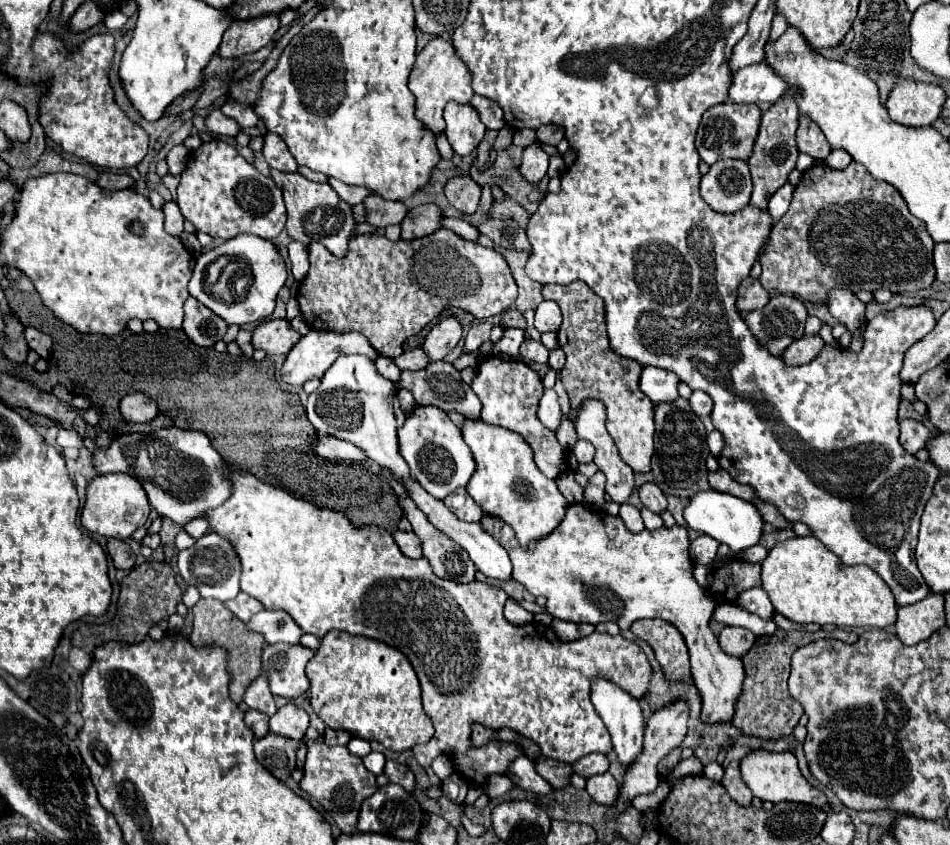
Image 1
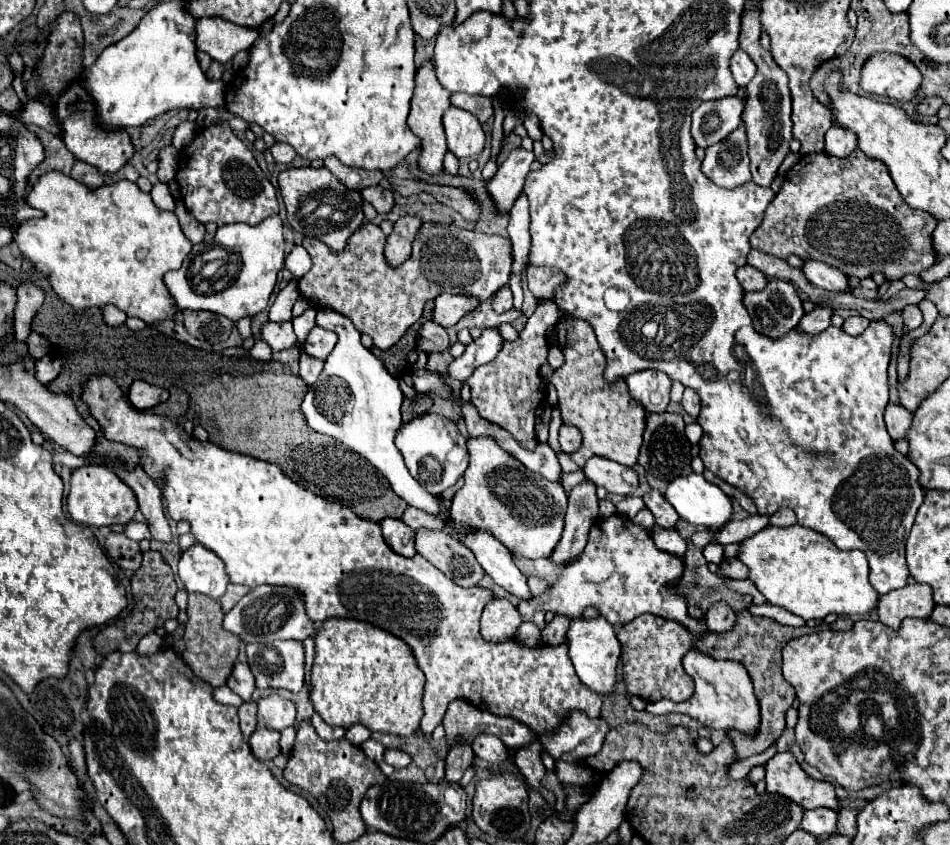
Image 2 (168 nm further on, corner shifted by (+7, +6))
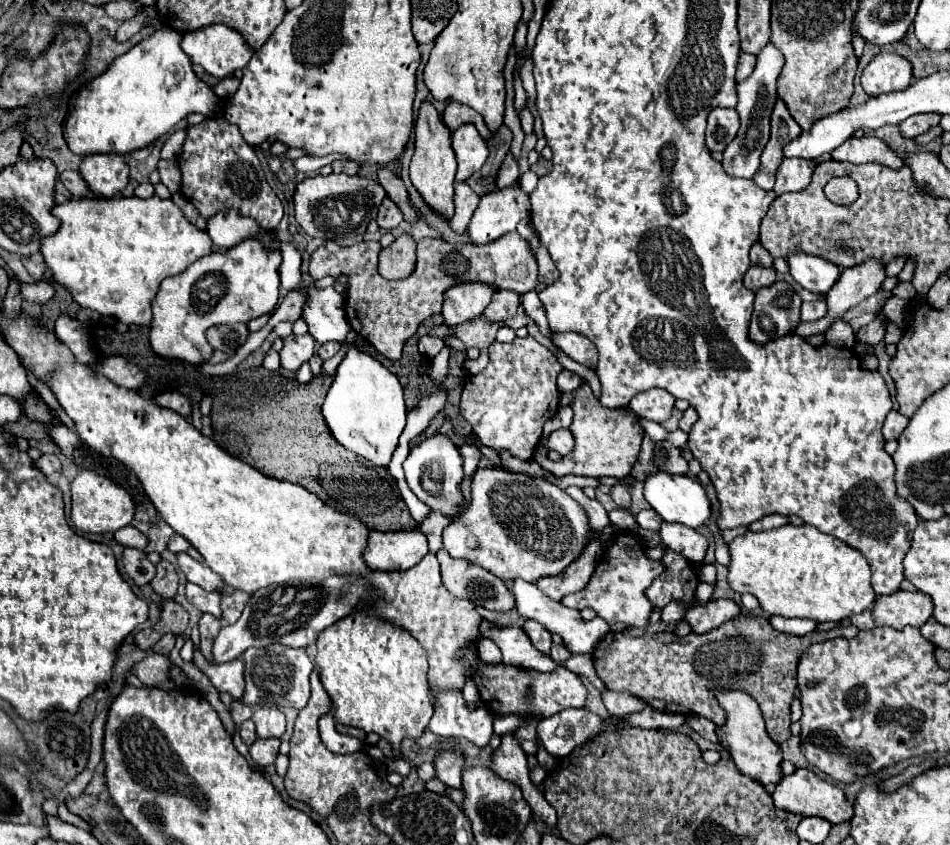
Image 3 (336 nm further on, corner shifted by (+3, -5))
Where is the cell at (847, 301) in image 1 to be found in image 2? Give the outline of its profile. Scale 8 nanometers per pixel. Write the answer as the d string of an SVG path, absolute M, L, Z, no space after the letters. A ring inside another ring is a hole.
M806 259L804 265L802 265L802 273L804 273L804 277L806 277L812 285L822 287L822 289L826 289L826 291L844 293L844 291L850 289L848 277L846 277L840 269L828 265L828 263L824 263L824 261Z

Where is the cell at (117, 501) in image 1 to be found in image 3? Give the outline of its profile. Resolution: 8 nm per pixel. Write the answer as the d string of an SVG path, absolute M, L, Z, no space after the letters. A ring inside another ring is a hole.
M82 470L74 480L72 480L72 512L70 520L78 530L84 532L94 532L94 534L104 534L104 532L116 532L124 526L128 526L134 520L134 502L132 496L112 482L110 478L104 478L96 474L94 470Z

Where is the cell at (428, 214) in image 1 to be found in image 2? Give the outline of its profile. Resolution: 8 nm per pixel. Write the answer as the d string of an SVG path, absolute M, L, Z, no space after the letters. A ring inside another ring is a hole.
M400 217L394 223L394 231L386 237L386 247L384 247L384 259L388 265L396 267L402 265L410 253L412 253L412 241L420 229L422 221L418 217Z

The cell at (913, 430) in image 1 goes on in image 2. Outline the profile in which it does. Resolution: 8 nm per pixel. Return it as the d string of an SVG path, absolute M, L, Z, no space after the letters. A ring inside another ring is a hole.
M888 403L886 413L884 413L884 421L886 421L886 429L888 429L890 437L902 439L912 423L912 413L908 409L904 409L902 405Z

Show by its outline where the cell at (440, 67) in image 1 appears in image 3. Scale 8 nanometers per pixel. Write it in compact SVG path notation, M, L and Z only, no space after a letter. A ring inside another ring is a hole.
M422 102L420 110L418 110L414 134L416 134L416 142L414 142L414 156L410 162L410 180L412 180L414 188L422 194L426 204L432 206L432 210L442 214L444 218L452 218L454 216L452 182L454 182L454 172L456 172L456 158L454 158L454 150L450 146L452 144L450 132L446 126L442 126L442 118L432 102Z

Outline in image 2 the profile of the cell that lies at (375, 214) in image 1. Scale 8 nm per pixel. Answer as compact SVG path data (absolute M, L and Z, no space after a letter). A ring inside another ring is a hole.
M380 185L364 187L364 189L362 189L362 195L364 195L364 199L366 199L380 215L390 213L392 207L394 207L392 191L390 191L390 189L384 189L384 187L380 187Z

